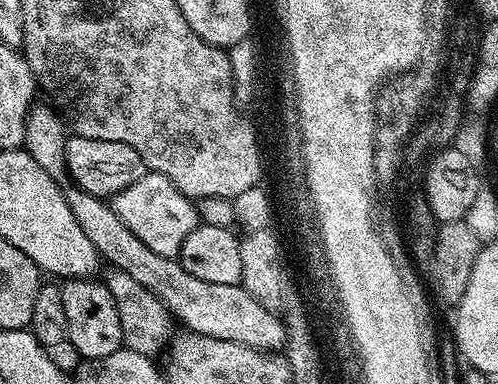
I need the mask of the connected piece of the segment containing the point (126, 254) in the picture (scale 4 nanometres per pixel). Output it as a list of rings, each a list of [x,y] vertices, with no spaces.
[[[75,186],[65,187],[64,197],[70,206],[70,210],[74,210],[74,218],[78,218],[78,226],[82,226],[82,230],[86,233],[86,238],[90,238],[90,242],[94,242],[94,246],[99,250],[101,257],[111,267],[130,274],[130,278],[134,278],[134,282],[142,282],[142,286],[146,286],[148,290],[159,297],[160,301],[167,306],[169,312],[179,323],[180,321],[183,322],[182,326],[187,331],[218,338],[218,340],[240,343],[248,347],[256,347],[257,349],[271,351],[283,349],[287,343],[287,332],[283,319],[277,313],[276,315],[272,314],[272,310],[257,300],[252,293],[245,290],[243,285],[205,282],[192,274],[187,274],[179,259],[155,254],[154,250],[150,250],[150,246],[144,245],[126,227],[126,222],[122,222],[122,218],[118,218],[118,214],[114,214],[111,203],[107,199],[89,192],[83,192],[82,189]]]

